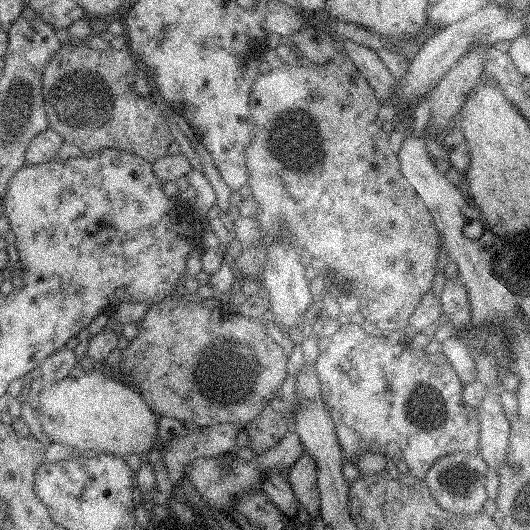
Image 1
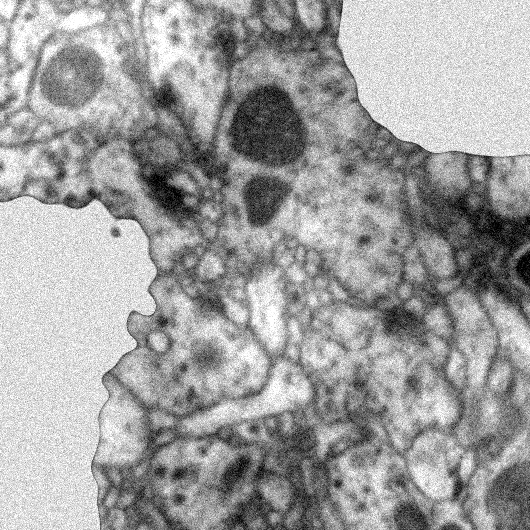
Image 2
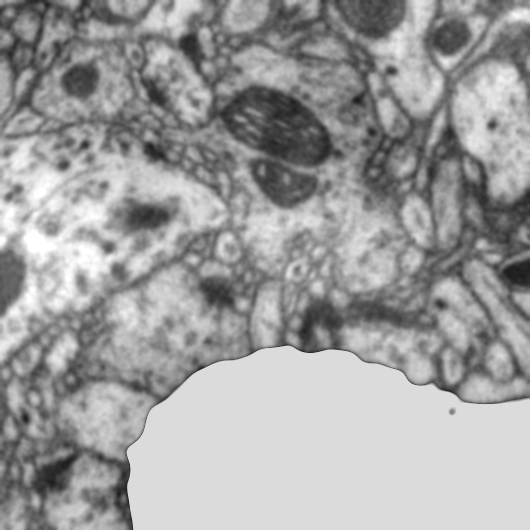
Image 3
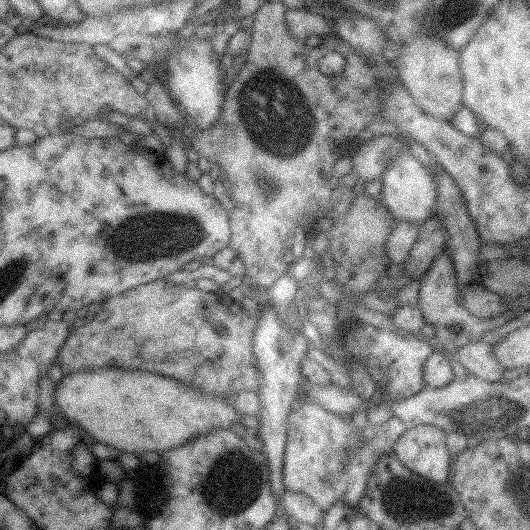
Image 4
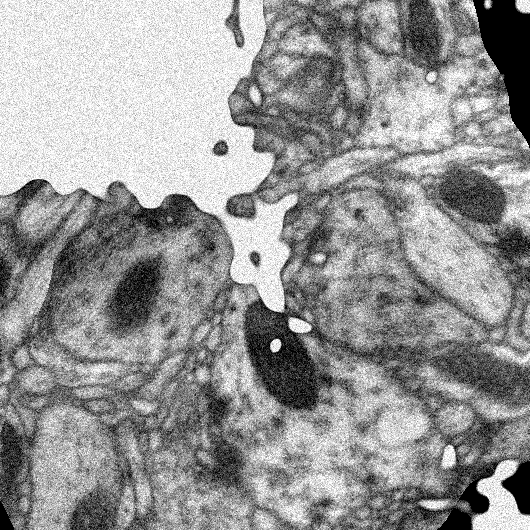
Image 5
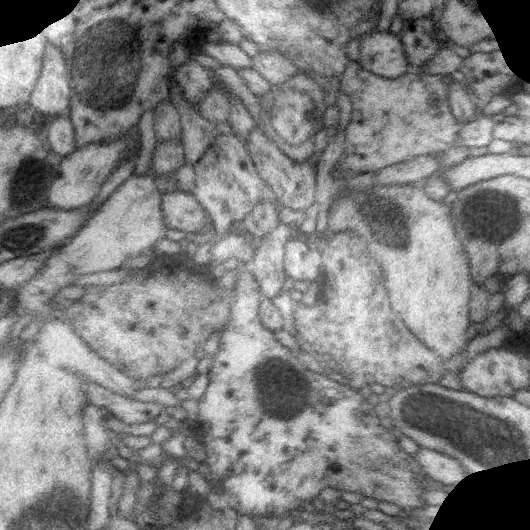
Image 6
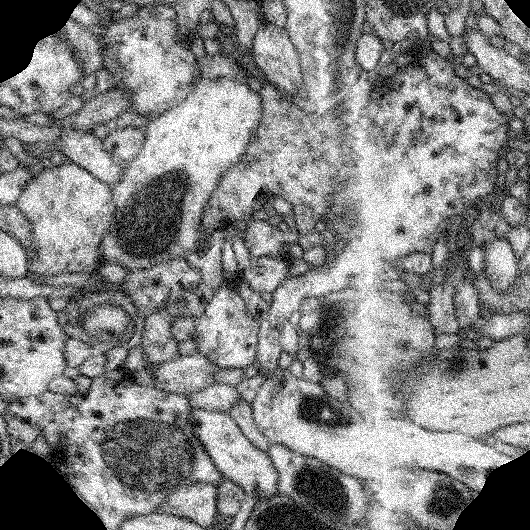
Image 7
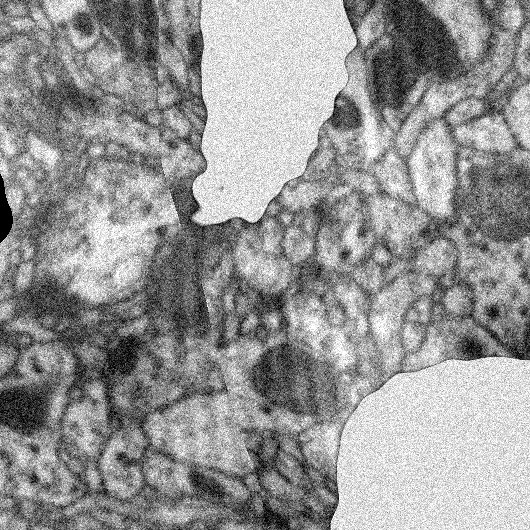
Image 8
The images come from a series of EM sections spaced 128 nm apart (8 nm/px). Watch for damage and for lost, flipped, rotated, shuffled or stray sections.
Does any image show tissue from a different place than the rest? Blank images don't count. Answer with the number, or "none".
none

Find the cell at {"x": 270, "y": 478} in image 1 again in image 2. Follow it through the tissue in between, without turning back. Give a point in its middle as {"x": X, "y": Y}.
{"x": 276, "y": 492}

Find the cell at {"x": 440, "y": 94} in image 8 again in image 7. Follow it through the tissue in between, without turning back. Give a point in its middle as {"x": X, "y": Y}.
{"x": 241, "y": 412}

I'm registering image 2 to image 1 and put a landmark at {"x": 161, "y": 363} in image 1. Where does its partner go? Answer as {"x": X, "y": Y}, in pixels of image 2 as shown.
{"x": 142, "y": 347}

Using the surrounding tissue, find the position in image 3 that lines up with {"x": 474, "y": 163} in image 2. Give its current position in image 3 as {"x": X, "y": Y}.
{"x": 469, "y": 173}

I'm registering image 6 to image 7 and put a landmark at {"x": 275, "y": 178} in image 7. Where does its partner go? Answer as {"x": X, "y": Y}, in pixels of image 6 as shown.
{"x": 344, "y": 293}

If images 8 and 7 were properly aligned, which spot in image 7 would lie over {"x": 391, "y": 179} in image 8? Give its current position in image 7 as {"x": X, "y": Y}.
{"x": 235, "y": 399}

